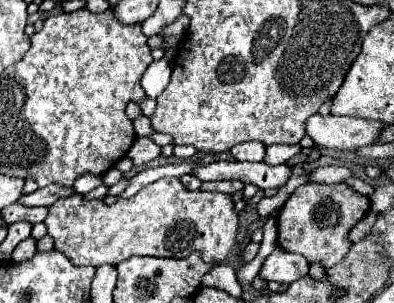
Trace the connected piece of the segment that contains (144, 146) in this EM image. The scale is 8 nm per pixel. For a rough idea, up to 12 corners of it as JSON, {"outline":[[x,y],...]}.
{"outline":[[135,138],[127,156],[135,166],[161,154],[151,138]]}

